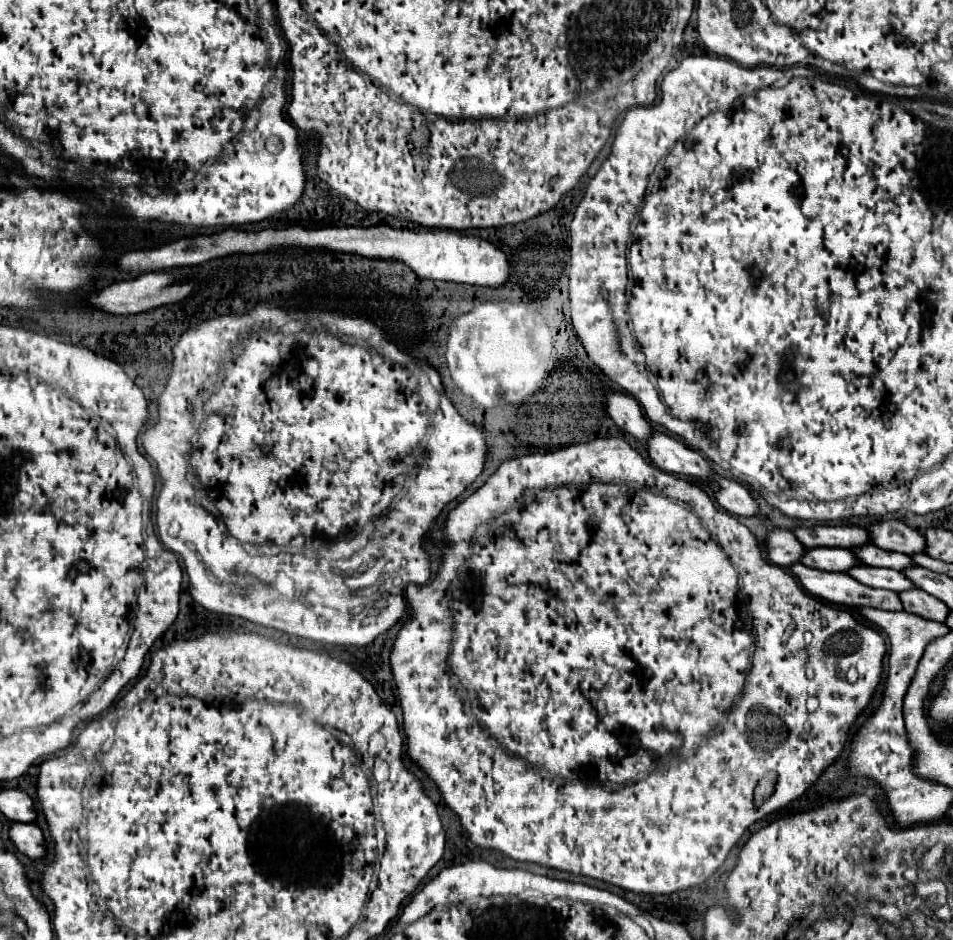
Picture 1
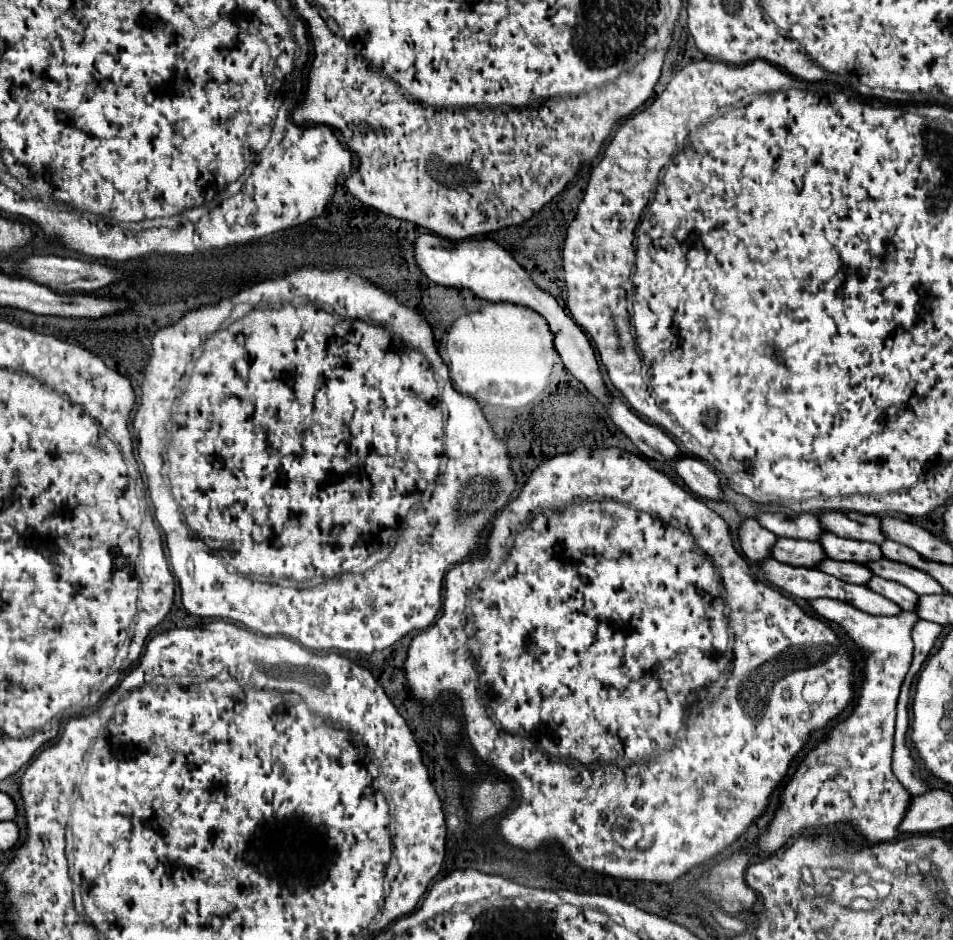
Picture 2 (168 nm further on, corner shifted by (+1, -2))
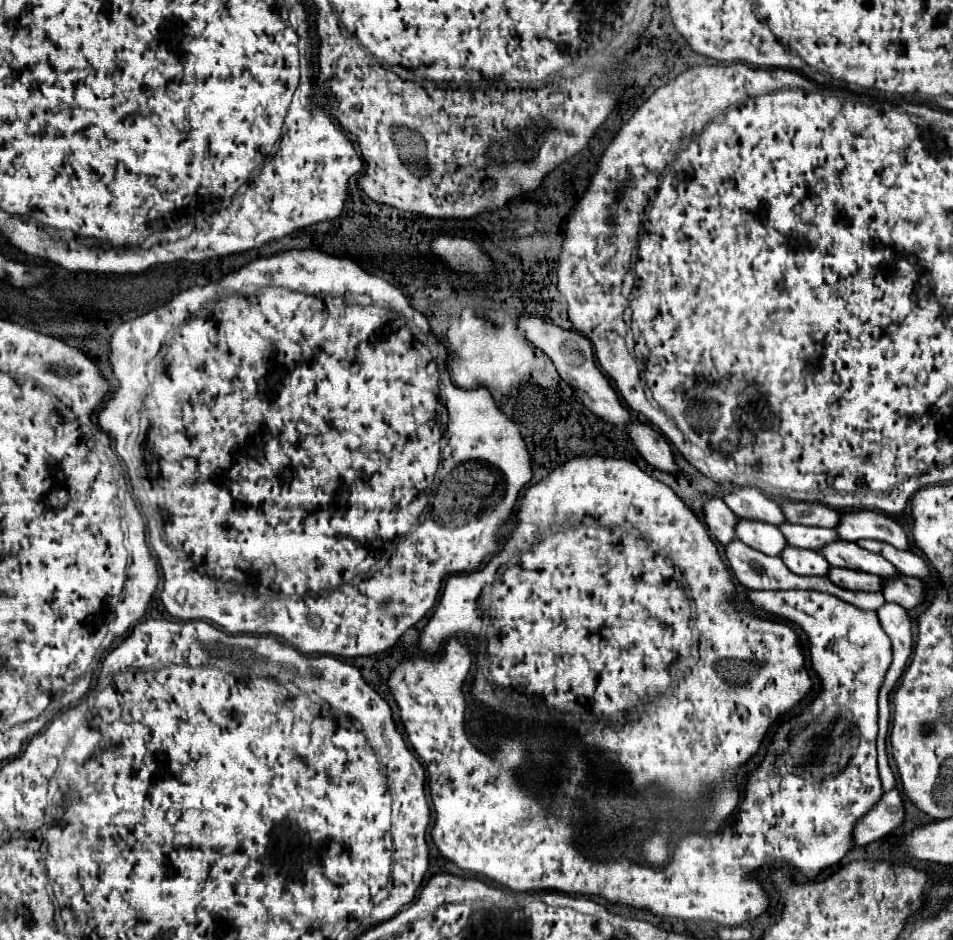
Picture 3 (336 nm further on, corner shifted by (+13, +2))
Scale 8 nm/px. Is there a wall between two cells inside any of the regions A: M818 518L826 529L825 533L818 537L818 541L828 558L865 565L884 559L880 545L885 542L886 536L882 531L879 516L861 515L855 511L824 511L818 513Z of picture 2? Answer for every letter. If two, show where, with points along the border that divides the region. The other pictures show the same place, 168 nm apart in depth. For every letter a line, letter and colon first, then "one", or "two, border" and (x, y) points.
A: two, border (826, 531), (832, 531), (842, 537), (859, 539), (879, 545)

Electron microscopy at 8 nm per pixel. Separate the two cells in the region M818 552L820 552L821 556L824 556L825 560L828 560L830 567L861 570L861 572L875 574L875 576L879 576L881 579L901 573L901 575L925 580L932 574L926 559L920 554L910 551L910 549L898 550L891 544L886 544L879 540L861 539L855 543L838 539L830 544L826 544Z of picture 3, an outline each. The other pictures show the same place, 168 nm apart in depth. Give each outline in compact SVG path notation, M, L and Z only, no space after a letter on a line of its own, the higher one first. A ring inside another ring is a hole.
M834 540L818 552L824 556L825 560L828 560L830 567L861 570L861 572L875 574L881 579L883 577L889 578L898 573L893 564L886 561L885 558L873 552L865 551L855 542Z
M861 539L856 544L865 551L873 552L885 558L886 561L893 564L901 575L925 580L932 574L926 559L920 554L910 551L910 549L898 550L891 544L870 539Z

